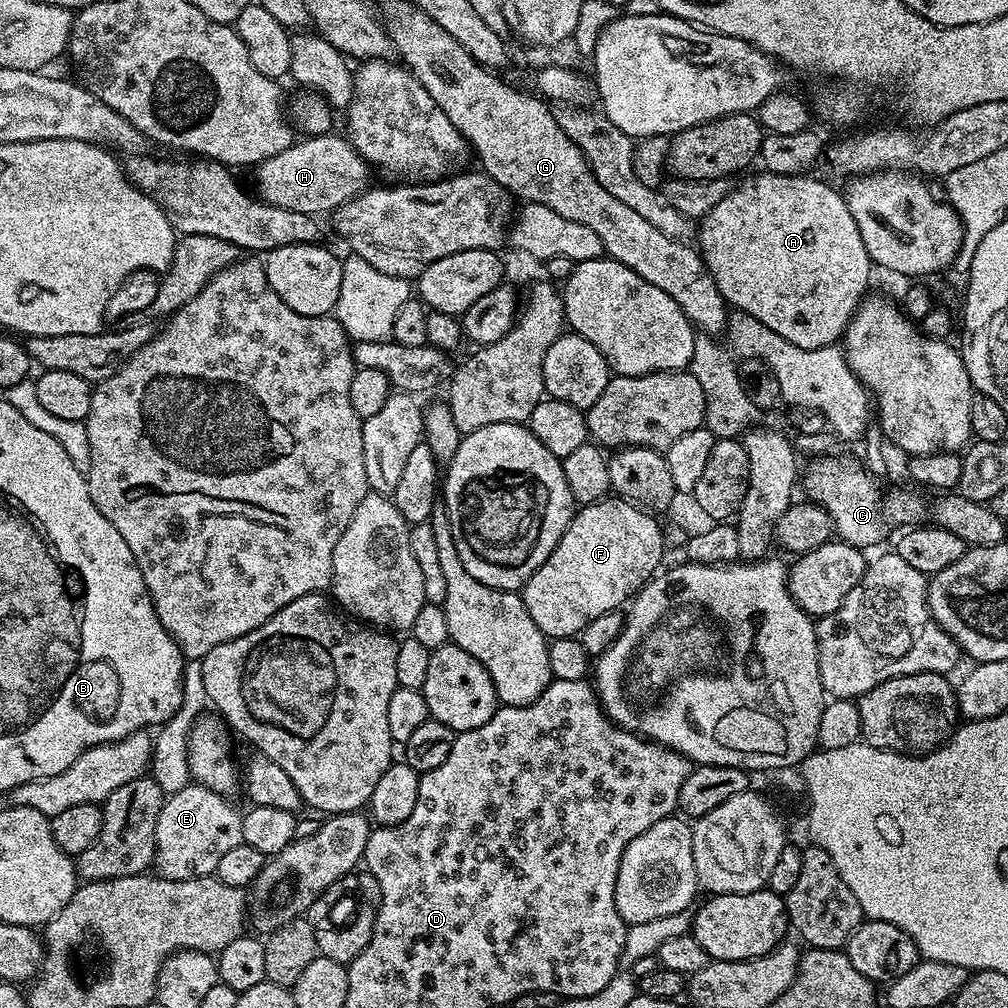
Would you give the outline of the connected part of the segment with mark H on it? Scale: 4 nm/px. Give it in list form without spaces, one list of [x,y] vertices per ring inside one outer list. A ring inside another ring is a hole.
[[[327,134],[309,135],[306,140],[297,139],[282,154],[274,154],[274,158],[266,158],[256,169],[256,188],[261,200],[274,206],[282,206],[286,210],[298,210],[307,216],[316,216],[325,212],[331,214],[355,196],[369,187],[368,172],[370,165],[360,157],[353,144],[348,143],[343,135]]]

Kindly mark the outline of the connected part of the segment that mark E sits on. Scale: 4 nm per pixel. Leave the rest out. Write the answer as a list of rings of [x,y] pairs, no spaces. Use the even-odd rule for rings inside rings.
[[[198,783],[187,784],[182,790],[171,793],[165,799],[162,810],[158,814],[158,826],[156,827],[156,858],[155,867],[159,875],[168,880],[189,880],[190,878],[202,878],[215,873],[219,860],[234,850],[234,846],[244,843],[242,838],[242,812],[232,805],[229,797],[218,794],[212,788],[207,788]]]

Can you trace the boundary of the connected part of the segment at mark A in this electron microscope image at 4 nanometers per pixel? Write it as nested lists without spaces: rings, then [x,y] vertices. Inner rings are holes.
[[[767,170],[761,171],[761,173],[761,176],[750,177],[745,184],[740,184],[737,188],[735,185],[722,198],[722,202],[718,202],[718,206],[714,206],[714,210],[710,210],[702,217],[698,224],[699,254],[708,267],[708,273],[714,278],[722,298],[737,313],[758,318],[758,322],[762,322],[762,326],[770,326],[770,330],[774,330],[774,334],[778,334],[787,342],[793,343],[794,346],[804,347],[806,350],[818,350],[819,347],[835,345],[848,331],[848,323],[852,320],[856,309],[859,308],[861,300],[869,291],[868,283],[872,280],[872,272],[874,273],[872,259],[870,254],[866,254],[866,246],[862,244],[862,234],[858,232],[858,222],[854,220],[854,214],[850,214],[848,203],[844,200],[843,195],[839,191],[836,193],[826,181],[815,180],[815,175],[783,176]]]

